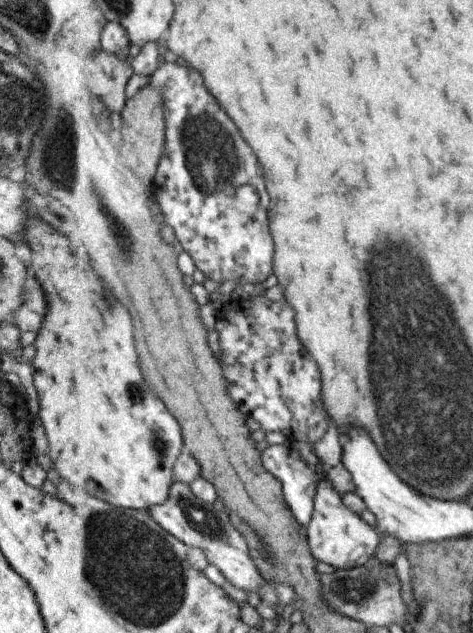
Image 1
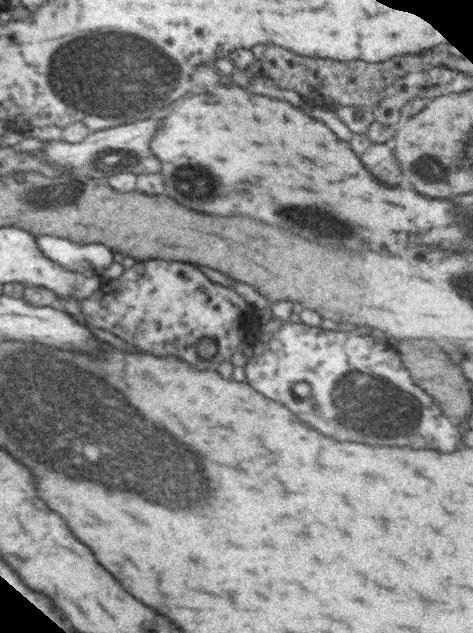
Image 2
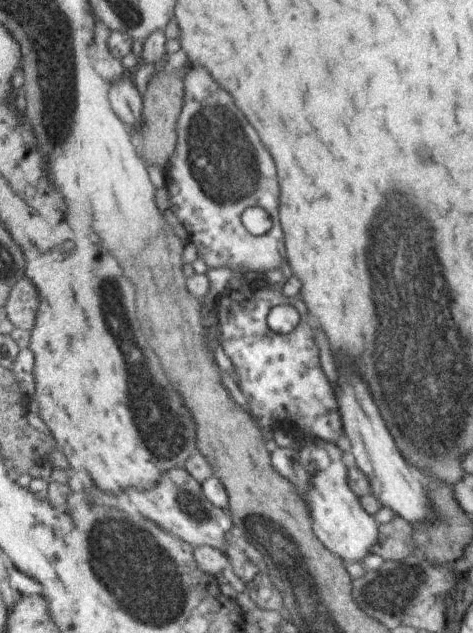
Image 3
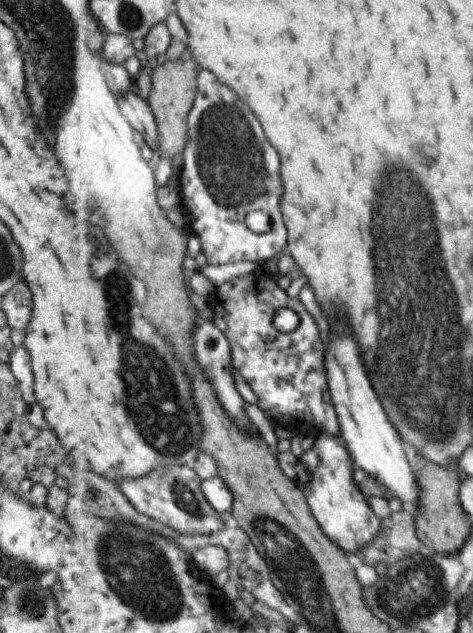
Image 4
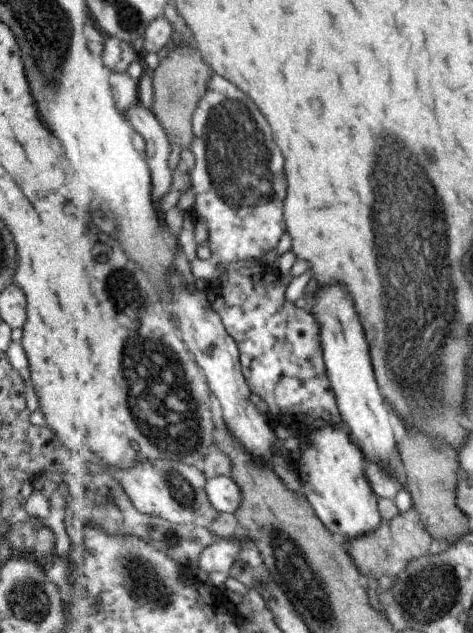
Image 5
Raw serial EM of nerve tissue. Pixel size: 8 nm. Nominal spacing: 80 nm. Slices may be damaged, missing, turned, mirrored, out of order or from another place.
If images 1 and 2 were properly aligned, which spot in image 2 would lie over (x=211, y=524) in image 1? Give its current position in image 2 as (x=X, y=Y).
(x=96, y=162)

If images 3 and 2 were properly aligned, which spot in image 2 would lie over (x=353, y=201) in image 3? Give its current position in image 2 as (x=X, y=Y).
(x=248, y=480)

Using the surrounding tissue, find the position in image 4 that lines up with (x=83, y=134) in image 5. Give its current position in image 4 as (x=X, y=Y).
(x=83, y=134)

